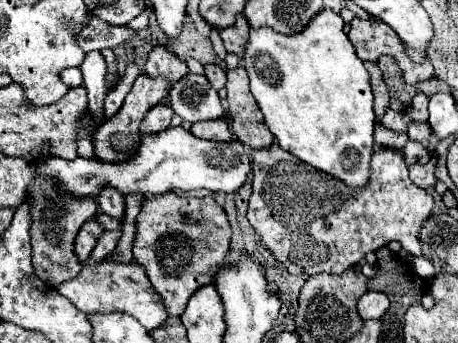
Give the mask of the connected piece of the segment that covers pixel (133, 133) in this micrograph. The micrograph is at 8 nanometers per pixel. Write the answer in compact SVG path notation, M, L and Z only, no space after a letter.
M141 74L135 80L131 92L127 94L121 110L97 128L97 132L93 136L95 156L99 160L105 160L105 162L119 162L119 160L129 158L129 154L133 154L133 150L139 146L139 124L141 124L141 118L145 116L145 110L149 110L149 106L153 106L153 102L165 100L167 92L169 92L169 80L167 78L163 78L163 76L151 78L147 74Z

